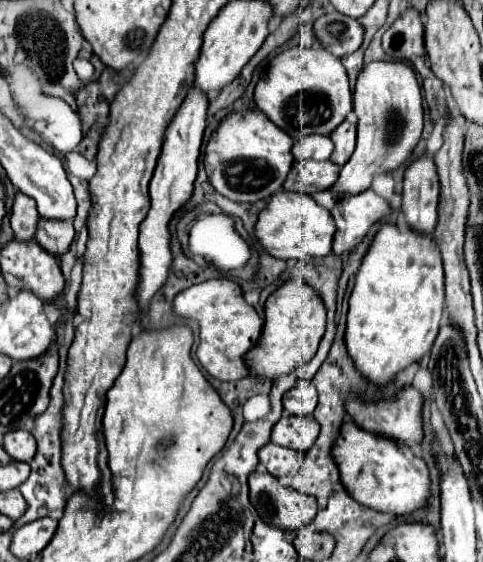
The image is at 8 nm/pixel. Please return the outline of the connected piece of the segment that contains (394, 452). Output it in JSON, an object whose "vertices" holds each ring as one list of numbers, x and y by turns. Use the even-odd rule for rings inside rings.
{"vertices":[[343,423,339,439,333,447,335,463,339,463,339,475,345,489,355,501,383,513,411,513,425,505,429,497,429,469,425,461,409,447,395,443,393,439,383,439,383,435,371,435,363,431,357,423]]}

